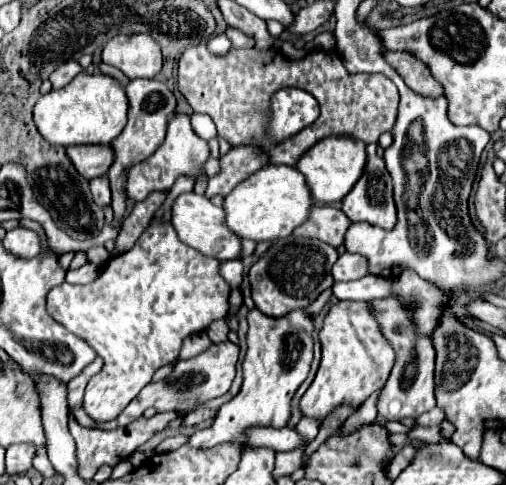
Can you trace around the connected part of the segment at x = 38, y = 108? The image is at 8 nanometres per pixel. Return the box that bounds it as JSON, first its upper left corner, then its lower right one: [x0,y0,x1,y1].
[34,72,128,144]

